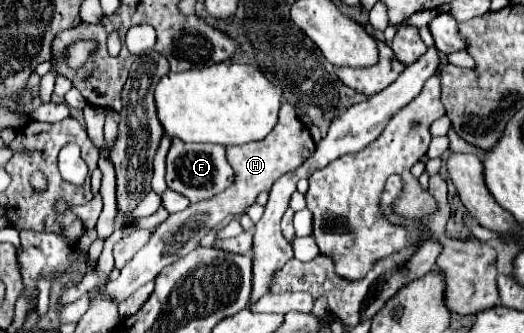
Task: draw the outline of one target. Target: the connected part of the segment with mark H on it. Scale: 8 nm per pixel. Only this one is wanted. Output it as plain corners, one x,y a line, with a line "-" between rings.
285,102
279,110
277,128
273,128
269,136
265,136
259,142
227,148
227,162
231,164
235,172
233,184
227,190
215,194
213,198
201,200
197,204
189,204
187,210
171,214
163,224
159,224
151,240
121,268
119,278
105,286
105,294
115,300
125,300
127,296
131,296
139,286
153,280
169,262
189,254
199,242
199,238
205,236
215,224
219,224
227,214
243,214
255,202
257,194
261,194
263,190
269,190
279,176
303,164
313,152
315,152
315,142
307,126
299,120
295,106

